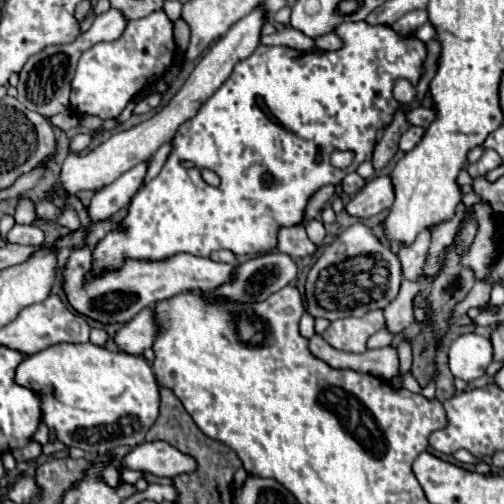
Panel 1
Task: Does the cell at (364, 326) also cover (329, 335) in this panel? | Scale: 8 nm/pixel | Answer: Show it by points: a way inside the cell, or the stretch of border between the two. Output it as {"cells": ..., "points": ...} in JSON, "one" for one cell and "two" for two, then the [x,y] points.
{"cells":"one","points":[[334,337]]}

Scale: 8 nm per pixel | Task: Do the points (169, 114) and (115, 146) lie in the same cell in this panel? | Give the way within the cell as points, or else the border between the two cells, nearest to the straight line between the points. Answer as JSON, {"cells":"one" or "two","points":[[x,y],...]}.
{"cells":"one","points":[[142,138]]}

